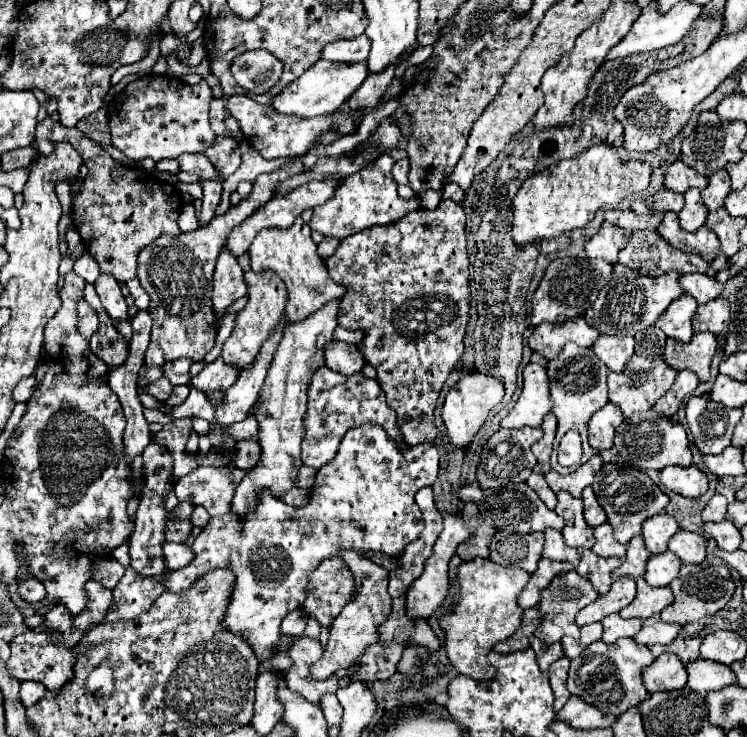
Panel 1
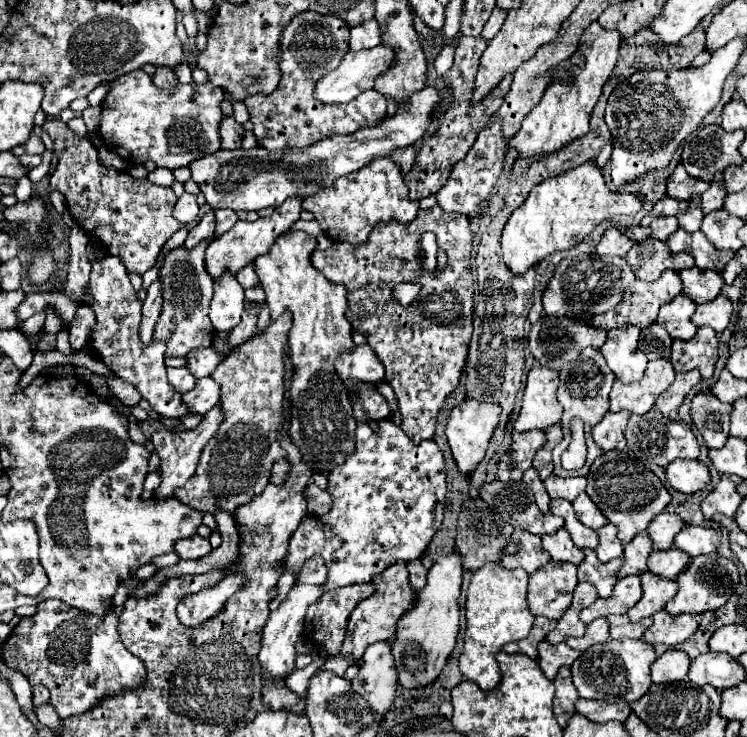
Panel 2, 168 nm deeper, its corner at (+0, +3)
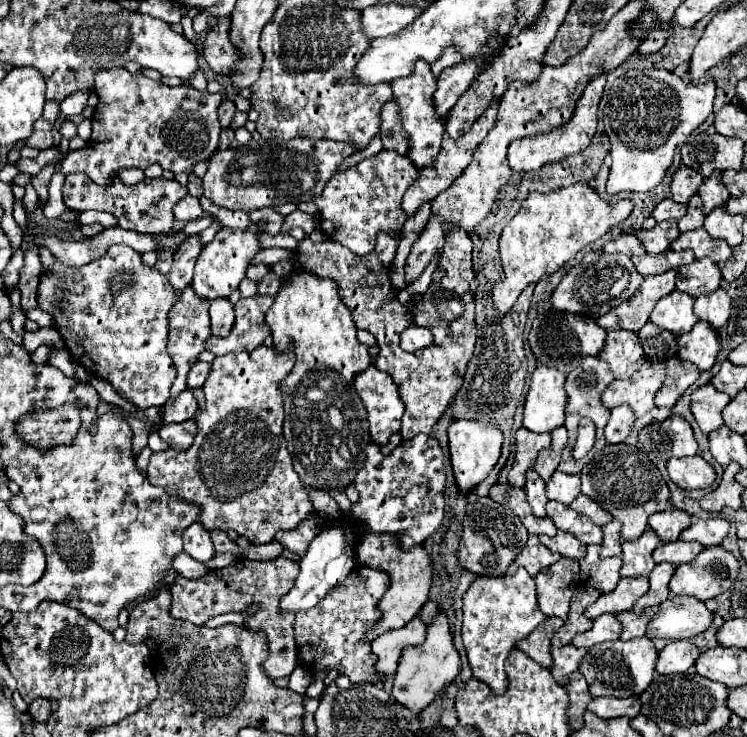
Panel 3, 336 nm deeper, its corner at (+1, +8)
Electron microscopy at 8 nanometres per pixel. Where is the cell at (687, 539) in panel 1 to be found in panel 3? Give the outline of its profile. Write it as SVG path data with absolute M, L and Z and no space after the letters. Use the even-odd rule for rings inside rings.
M697 518L693 524L681 532L683 542L699 542L703 546L717 546L729 532L731 522L723 518Z

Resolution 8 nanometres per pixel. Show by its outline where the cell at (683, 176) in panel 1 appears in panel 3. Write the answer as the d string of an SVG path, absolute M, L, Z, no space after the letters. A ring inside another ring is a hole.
M681 166L675 174L673 174L673 182L671 182L671 200L687 204L691 196L697 194L701 182L705 178L699 176L699 172L693 172L687 166Z

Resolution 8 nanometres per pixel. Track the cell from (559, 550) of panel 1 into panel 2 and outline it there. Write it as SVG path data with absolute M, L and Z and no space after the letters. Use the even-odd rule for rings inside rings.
M558 529L552 535L544 535L542 545L554 561L572 561L574 565L578 565L584 559L584 553L572 543L566 529Z

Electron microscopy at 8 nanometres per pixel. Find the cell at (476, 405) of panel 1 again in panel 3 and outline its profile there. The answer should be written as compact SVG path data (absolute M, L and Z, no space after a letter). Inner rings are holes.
M455 420L449 426L449 454L451 454L451 466L453 476L457 482L457 488L461 494L469 494L479 482L483 482L493 466L497 464L501 456L501 442L503 436L497 426L493 424L481 424L473 420Z

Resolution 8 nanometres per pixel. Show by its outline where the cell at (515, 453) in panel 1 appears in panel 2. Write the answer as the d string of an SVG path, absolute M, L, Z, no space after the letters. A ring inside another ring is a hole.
M512 431L512 441L508 451L498 459L498 479L502 481L518 481L524 471L532 467L534 453L544 445L544 431L518 433Z

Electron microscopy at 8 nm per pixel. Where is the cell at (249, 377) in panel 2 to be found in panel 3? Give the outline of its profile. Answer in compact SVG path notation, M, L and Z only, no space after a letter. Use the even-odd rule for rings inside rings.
M259 346L253 352L225 354L213 362L213 370L203 386L205 408L195 412L199 432L191 448L183 452L153 452L147 478L153 486L163 486L169 496L199 506L199 524L205 530L235 530L251 544L267 544L279 530L293 530L315 514L307 488L293 472L291 456L281 432L283 398L279 384L293 368L293 352L277 354L275 348Z

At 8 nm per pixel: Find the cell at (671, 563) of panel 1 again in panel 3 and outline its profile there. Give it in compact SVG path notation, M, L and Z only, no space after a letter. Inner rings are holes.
M677 540L677 542L667 542L667 544L659 544L653 552L653 560L659 564L659 562L671 562L675 566L683 564L683 562L691 562L697 558L697 554L703 550L701 544L695 544L695 542L683 542L683 540Z

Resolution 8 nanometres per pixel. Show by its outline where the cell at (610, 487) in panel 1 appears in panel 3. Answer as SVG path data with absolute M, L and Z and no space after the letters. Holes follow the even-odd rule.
M607 444L599 450L581 472L581 492L595 500L613 518L621 520L623 540L637 540L645 528L647 518L655 512L663 512L669 506L669 488L657 466L629 444Z

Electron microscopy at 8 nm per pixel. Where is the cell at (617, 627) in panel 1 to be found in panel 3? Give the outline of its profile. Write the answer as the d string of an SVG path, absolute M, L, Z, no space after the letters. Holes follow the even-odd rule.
M645 608L641 616L635 616L635 612L621 612L617 614L617 620L623 624L623 634L621 640L631 640L631 638L641 638L645 636L647 622L653 616L653 608Z

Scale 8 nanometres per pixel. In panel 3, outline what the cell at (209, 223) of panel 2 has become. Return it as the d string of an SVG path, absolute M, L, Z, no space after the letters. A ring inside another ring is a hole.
M191 236L179 252L175 252L173 256L173 268L171 272L167 274L169 282L183 290L191 284L191 278L193 278L193 268L195 268L195 262L197 262L197 256L201 252L201 244L199 244L199 238L197 236Z

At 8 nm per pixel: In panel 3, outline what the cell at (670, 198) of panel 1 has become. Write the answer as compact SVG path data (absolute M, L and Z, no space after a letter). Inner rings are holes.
M665 198L663 202L657 204L657 208L653 210L651 216L657 222L663 222L663 220L679 220L679 218L685 216L685 212L687 212L687 206L685 204L677 204L677 202Z

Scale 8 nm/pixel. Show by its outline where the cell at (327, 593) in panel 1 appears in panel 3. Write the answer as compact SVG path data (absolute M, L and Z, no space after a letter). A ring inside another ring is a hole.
M355 566L347 580L337 588L331 588L331 592L327 592L327 596L319 600L315 608L297 612L293 628L301 666L305 666L309 672L337 670L355 684L383 682L383 678L375 672L375 654L371 652L371 642L365 640L365 632L377 624L381 616L377 604L389 586L391 580L383 570Z

